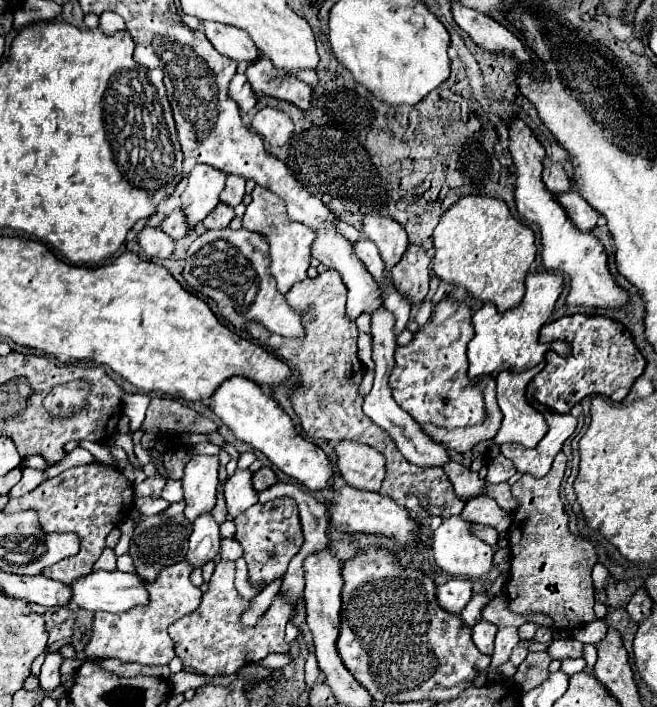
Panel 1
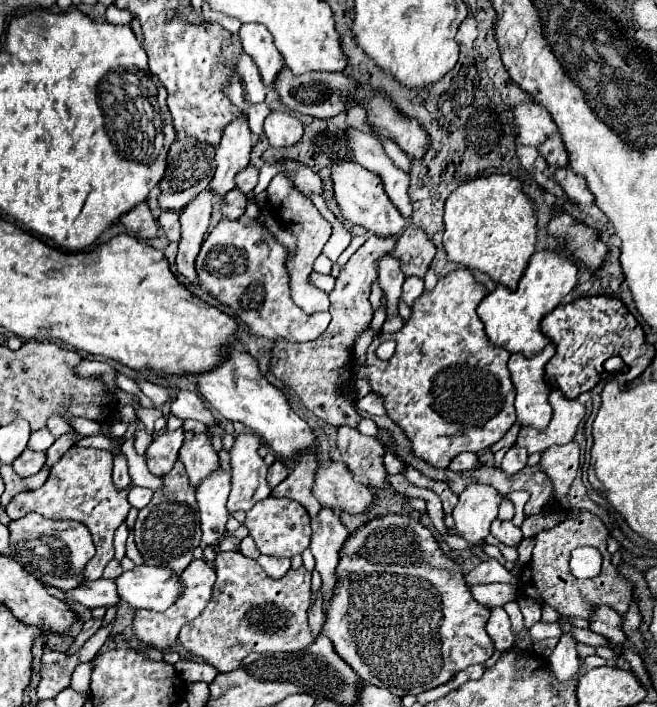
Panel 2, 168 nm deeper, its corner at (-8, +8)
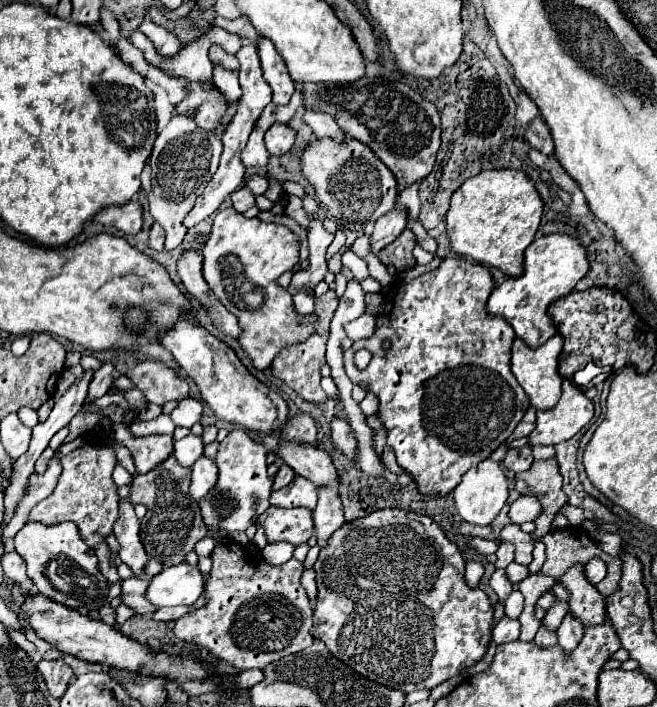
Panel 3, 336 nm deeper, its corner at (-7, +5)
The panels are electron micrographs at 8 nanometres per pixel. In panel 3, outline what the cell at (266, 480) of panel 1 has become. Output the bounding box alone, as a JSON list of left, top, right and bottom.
[274,466,296,490]

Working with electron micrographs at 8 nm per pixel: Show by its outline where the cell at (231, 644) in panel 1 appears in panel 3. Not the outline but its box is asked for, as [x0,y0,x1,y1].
[174,538,314,672]

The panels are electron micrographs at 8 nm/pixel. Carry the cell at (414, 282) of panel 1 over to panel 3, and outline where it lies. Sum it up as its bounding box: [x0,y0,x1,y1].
[378,228,416,268]

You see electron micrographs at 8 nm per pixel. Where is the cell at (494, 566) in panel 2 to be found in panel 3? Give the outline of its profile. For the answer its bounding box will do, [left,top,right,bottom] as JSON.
[496,542,514,568]

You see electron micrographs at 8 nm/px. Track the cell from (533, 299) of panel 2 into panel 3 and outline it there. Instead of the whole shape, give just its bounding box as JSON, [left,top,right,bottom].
[488,234,588,348]

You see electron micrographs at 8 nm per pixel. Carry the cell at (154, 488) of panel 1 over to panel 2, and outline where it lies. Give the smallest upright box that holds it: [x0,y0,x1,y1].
[145,429,185,477]

